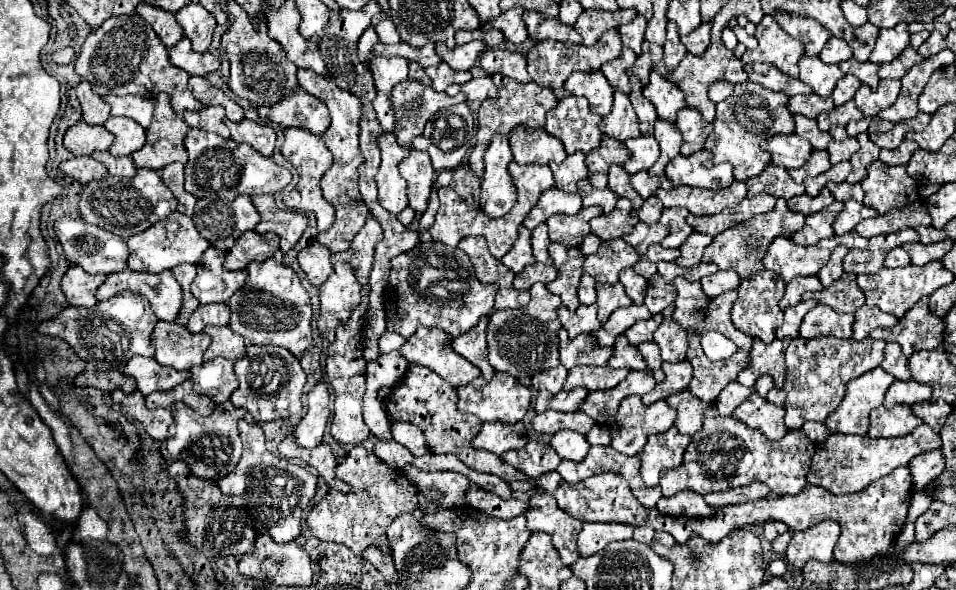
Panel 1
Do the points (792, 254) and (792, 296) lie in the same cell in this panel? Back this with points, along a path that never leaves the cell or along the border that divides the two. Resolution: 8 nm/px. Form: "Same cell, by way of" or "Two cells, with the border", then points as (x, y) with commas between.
Two cells, with the border (786, 285), (789, 284), (789, 282), (792, 282), (793, 278), (817, 275)

